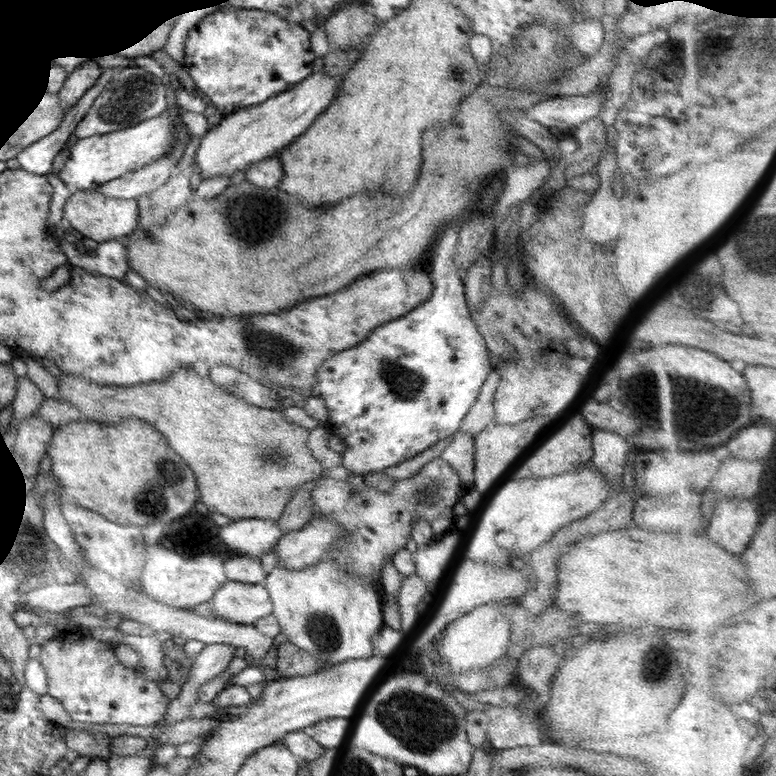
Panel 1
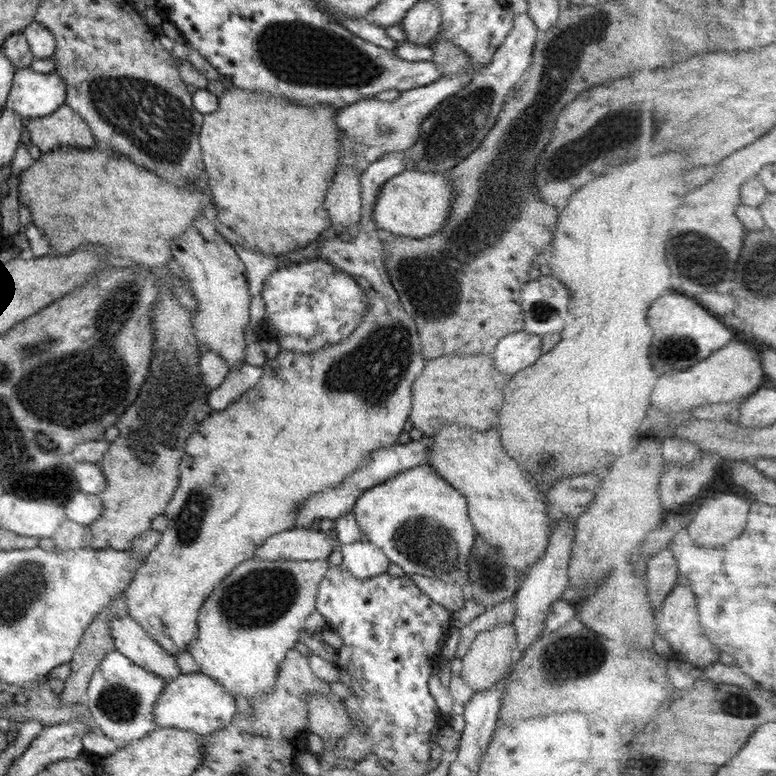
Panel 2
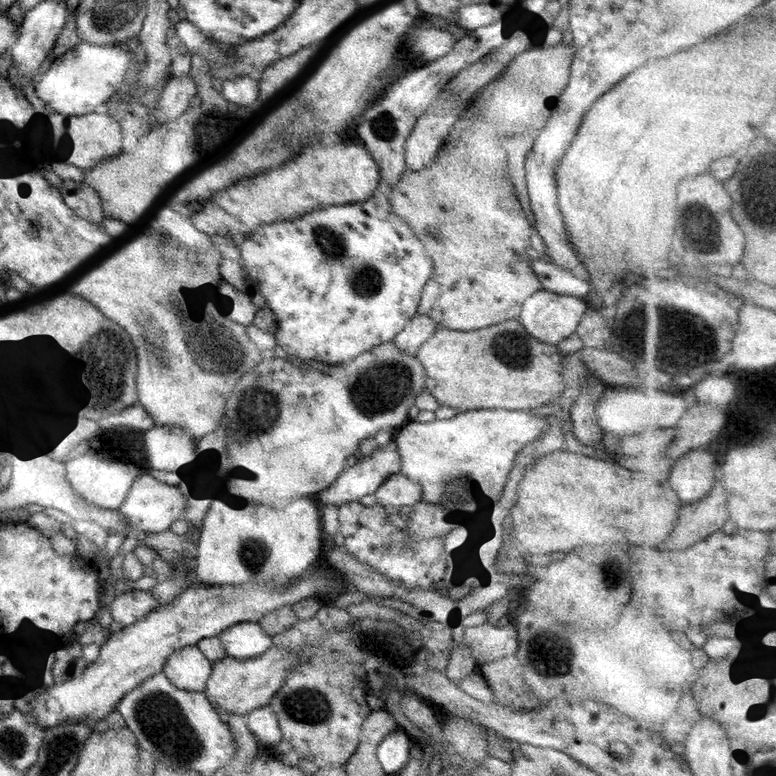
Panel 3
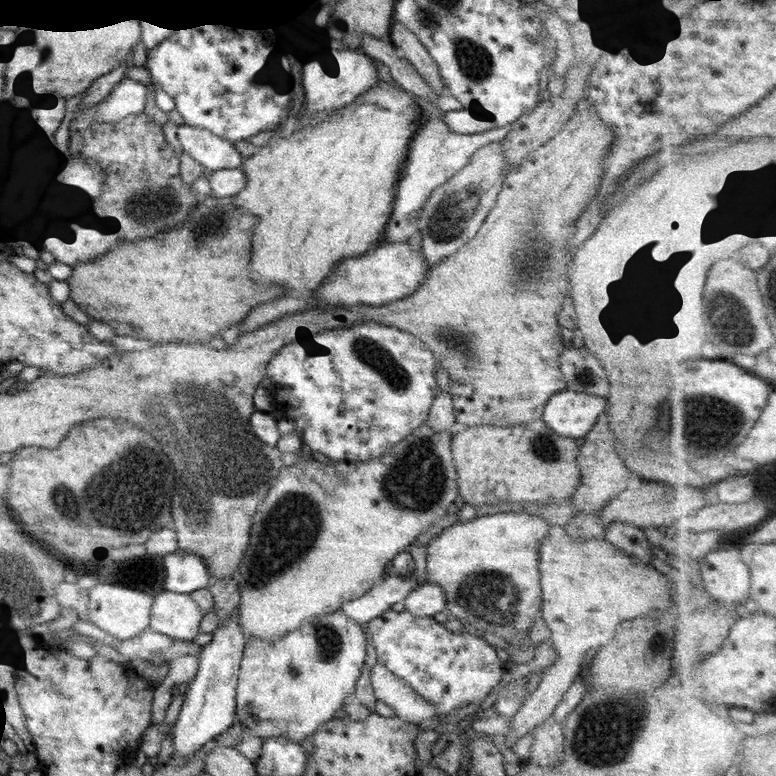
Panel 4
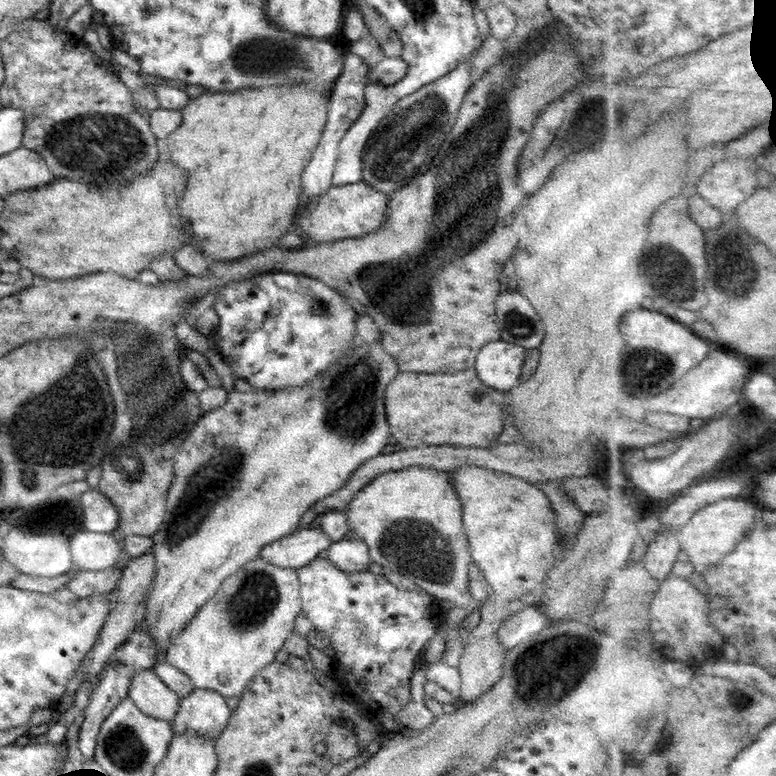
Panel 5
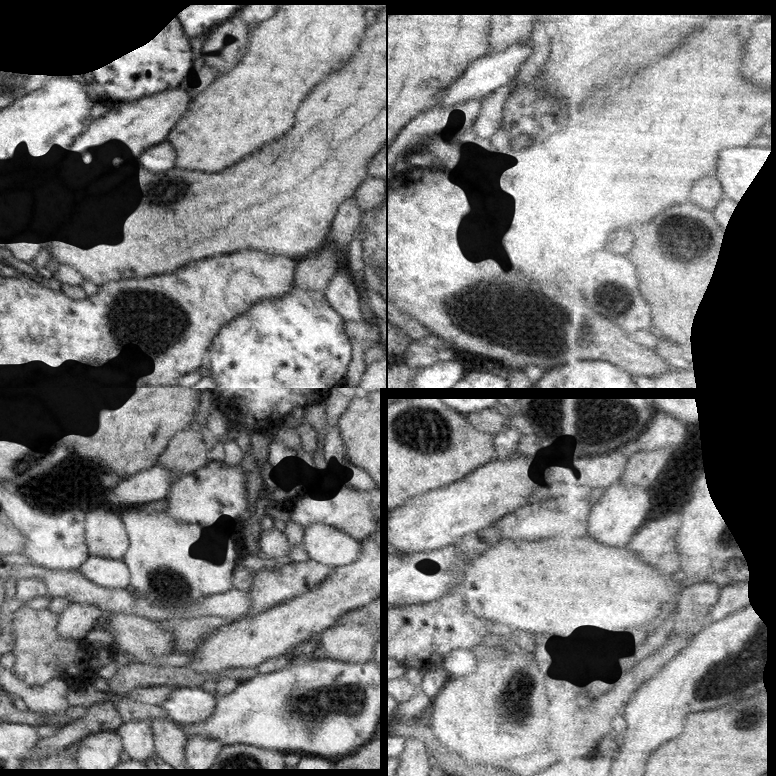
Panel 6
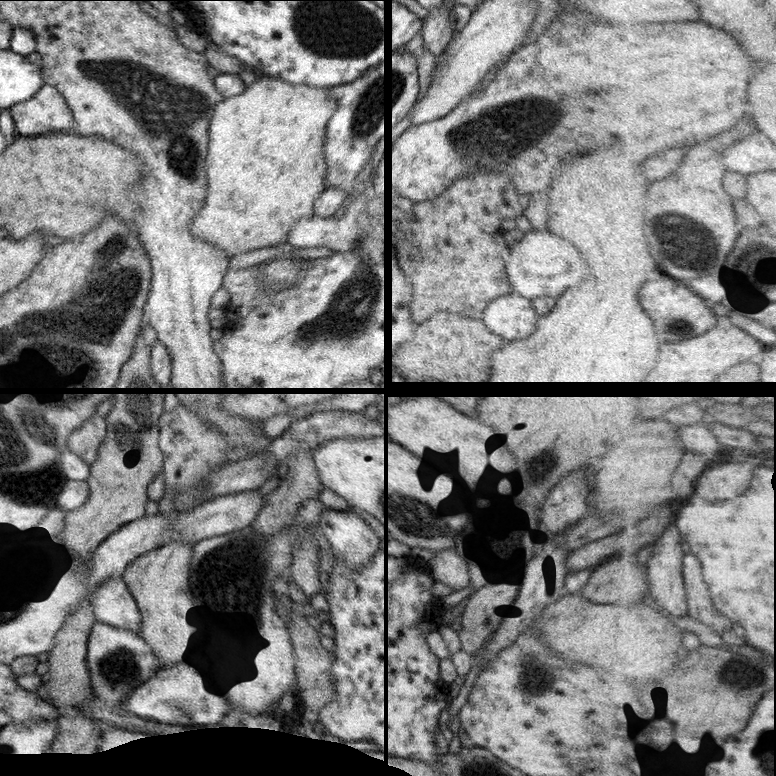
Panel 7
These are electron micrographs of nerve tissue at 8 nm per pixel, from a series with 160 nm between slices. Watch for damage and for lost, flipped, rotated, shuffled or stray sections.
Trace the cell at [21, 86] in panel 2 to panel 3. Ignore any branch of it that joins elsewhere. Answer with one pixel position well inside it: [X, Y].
[81, 81]

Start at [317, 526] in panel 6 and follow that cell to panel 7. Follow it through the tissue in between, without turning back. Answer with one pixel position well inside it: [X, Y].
[351, 538]

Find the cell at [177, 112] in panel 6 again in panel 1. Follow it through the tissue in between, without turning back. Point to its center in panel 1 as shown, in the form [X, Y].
[239, 139]

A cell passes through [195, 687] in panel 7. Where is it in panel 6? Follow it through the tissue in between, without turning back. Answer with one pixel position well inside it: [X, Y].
[188, 705]

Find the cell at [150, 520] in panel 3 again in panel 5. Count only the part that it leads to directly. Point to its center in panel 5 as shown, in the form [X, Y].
[91, 551]

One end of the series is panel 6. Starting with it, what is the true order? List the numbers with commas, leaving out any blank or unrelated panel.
6, 1, 3, 4, 5, 2, 7

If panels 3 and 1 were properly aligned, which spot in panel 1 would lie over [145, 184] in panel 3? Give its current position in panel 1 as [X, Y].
[158, 256]

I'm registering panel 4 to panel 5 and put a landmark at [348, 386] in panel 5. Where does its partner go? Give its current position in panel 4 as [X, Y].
[413, 443]

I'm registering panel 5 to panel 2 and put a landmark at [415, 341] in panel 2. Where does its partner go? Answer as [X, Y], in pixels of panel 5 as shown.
[389, 354]

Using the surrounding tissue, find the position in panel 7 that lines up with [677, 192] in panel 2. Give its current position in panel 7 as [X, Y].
[663, 166]

